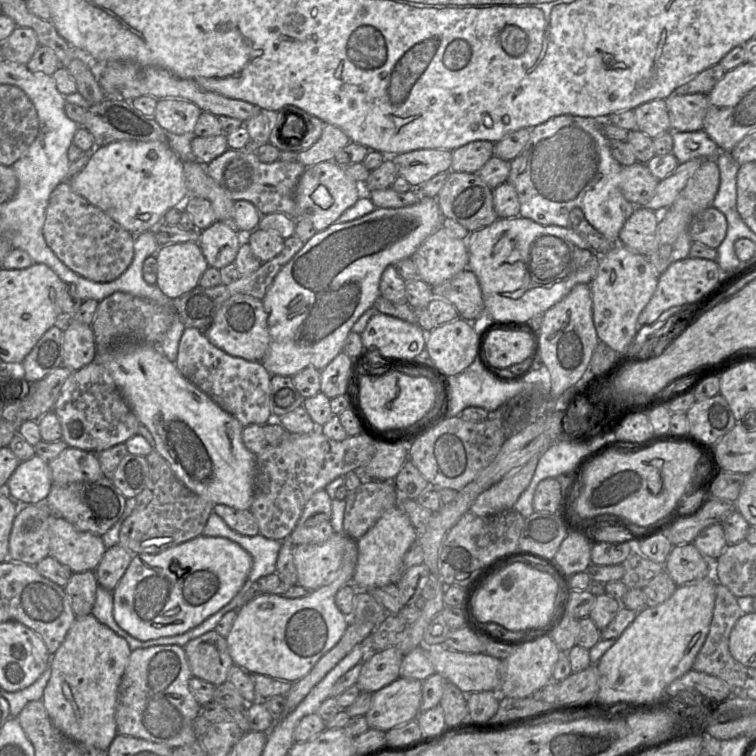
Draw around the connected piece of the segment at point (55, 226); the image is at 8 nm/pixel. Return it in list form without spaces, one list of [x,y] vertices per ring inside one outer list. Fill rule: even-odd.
[[[68,181],[60,183],[50,195],[43,234],[47,245],[67,267],[95,282],[117,279],[134,257],[135,235],[75,193]]]

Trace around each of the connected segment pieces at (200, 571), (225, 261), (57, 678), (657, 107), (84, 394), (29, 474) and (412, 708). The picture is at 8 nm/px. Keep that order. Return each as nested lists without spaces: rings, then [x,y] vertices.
[[[200,535],[158,554],[133,555],[113,593],[113,617],[127,633],[140,641],[183,634],[225,606],[241,589],[252,566],[251,555],[236,542]]]
[[[216,221],[200,231],[198,244],[209,266],[221,269],[236,259],[243,236],[237,229],[222,221]]]
[[[92,614],[77,617],[50,660],[52,674],[42,696],[42,702],[54,726],[76,742],[107,751],[118,734],[115,718],[118,689],[131,652],[123,637],[100,623]]]
[[[656,99],[643,103],[634,109],[637,130],[652,139],[670,131],[670,118],[667,103],[664,99]]]
[[[98,360],[73,371],[65,382],[52,412],[56,413],[62,427],[61,440],[69,447],[93,453],[125,443],[137,434],[140,425],[111,374]]]
[[[36,454],[20,462],[6,484],[6,492],[20,505],[44,503],[53,485],[48,462]]]
[[[399,677],[373,693],[370,708],[365,714],[369,728],[386,732],[396,726],[416,719],[420,714],[421,700],[422,681]]]

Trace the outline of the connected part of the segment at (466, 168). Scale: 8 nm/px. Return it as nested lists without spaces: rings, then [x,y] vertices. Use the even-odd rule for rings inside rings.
[[[476,140],[452,151],[453,172],[476,173],[494,154],[494,143]]]

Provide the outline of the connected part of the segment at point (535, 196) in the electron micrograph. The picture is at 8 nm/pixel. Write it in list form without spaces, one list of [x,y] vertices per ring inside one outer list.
[[[575,115],[550,118],[530,130],[530,138],[522,151],[511,160],[507,182],[518,194],[520,216],[544,226],[570,227],[570,212],[580,208],[586,220],[610,242],[618,242],[619,232],[636,206],[627,201],[619,189],[622,167],[612,156],[609,139],[602,131],[603,120]]]

